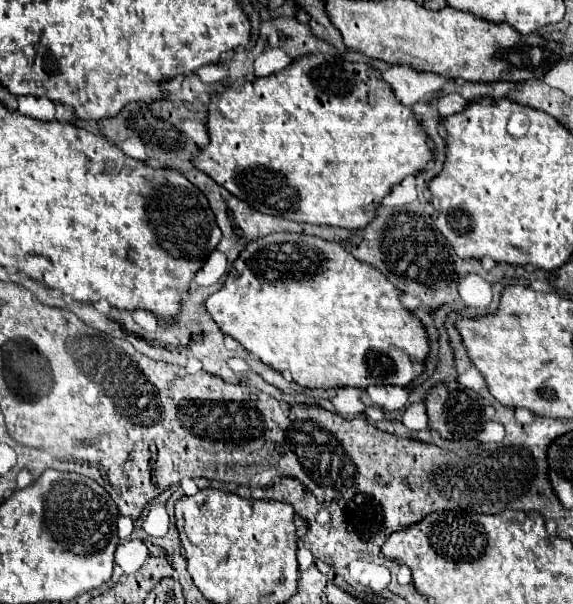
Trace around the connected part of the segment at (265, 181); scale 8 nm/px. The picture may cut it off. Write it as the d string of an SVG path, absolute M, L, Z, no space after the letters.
M305 55L295 59L289 67L279 71L277 75L267 75L267 77L257 77L253 81L243 81L237 87L227 87L219 95L211 95L209 103L209 115L207 115L207 131L209 131L209 145L201 147L199 153L193 157L193 165L209 175L217 185L225 187L231 195L237 199L249 203L253 209L299 221L299 223L313 223L313 225L333 225L333 227L343 227L343 229L363 229L373 217L375 211L381 203L381 199L389 193L389 189L405 179L411 173L417 173L427 167L427 163L433 159L433 151L427 145L425 131L421 125L415 121L413 113L409 107L401 105L389 85L381 79L381 73L373 69L371 65L365 63L349 63L341 57L335 55Z

